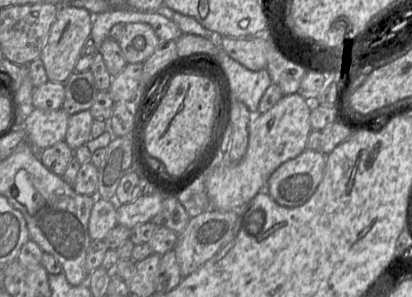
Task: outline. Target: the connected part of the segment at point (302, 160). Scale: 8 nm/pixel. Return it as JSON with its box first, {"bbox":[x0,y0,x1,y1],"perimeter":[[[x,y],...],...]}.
{"bbox":[265,149,326,206],"perimeter":[[[305,149],[300,155],[281,164],[269,177],[265,191],[281,206],[304,204],[321,182],[326,155]]]}

